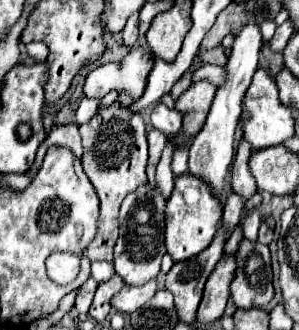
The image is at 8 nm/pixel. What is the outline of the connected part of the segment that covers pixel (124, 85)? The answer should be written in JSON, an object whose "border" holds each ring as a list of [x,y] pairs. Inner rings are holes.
{"border":[[[134,47],[120,63],[106,63],[90,71],[84,81],[84,95],[102,99],[110,89],[116,89],[138,100],[145,91],[150,69],[152,55],[141,47]]]}

